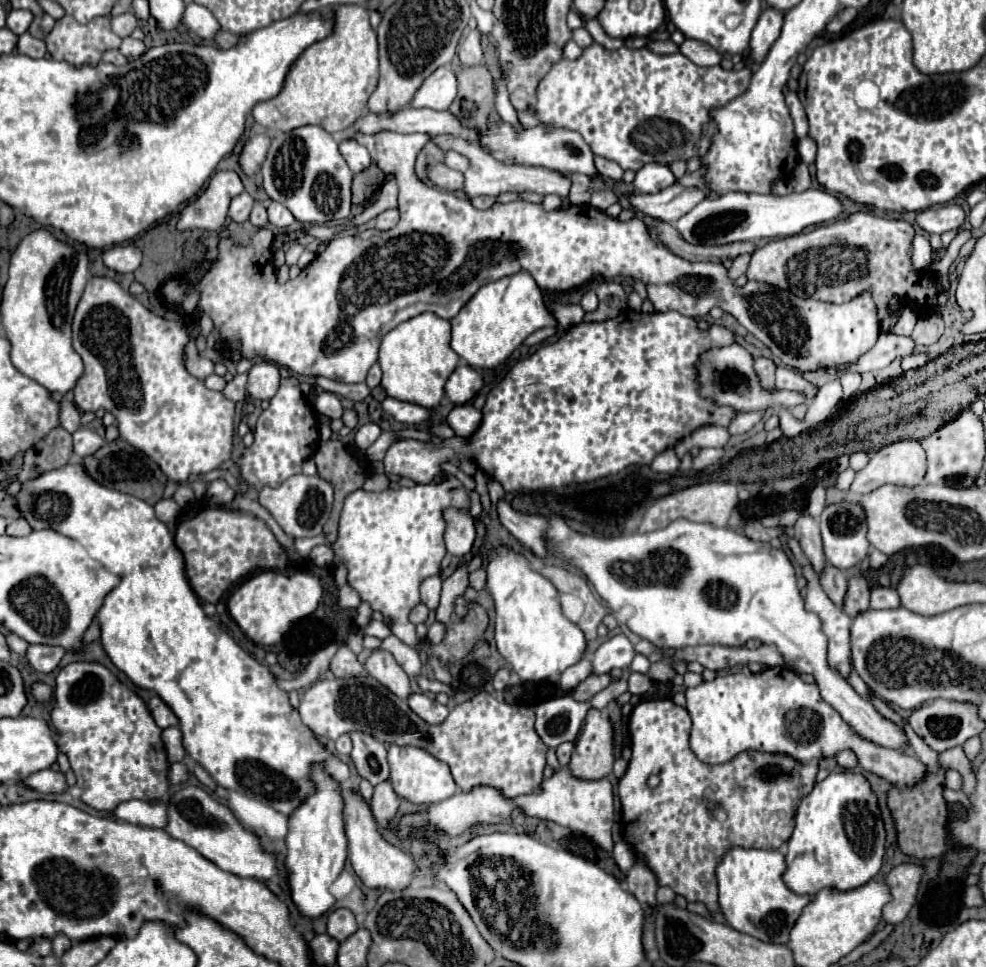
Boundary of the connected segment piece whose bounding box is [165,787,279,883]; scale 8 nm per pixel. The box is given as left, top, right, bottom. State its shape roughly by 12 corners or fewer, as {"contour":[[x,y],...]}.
{"contour":[[201,787],[167,805],[167,833],[227,873],[273,879],[263,851],[233,811]]}

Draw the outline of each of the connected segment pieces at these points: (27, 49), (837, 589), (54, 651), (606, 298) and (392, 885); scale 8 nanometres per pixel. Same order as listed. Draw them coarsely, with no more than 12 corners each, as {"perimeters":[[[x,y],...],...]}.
{"perimeters":[[[31,33],[19,35],[17,51],[29,57],[45,57],[43,39]],[[827,563],[821,587],[837,607],[845,597],[845,573]],[[29,645],[29,663],[39,673],[59,665],[63,647]],[[601,281],[599,309],[589,321],[613,319],[627,307],[627,293],[615,281]],[[343,789],[349,859],[371,889],[403,891],[413,859],[389,845],[351,789]]]}

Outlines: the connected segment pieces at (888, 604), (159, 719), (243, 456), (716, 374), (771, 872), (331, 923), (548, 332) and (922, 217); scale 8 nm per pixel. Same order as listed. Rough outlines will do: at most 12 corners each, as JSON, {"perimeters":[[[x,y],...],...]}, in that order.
{"perimeters":[[[891,587],[871,591],[871,609],[899,607],[897,591]],[[157,695],[149,701],[155,723],[161,729],[177,727],[177,715]],[[281,377],[243,447],[249,491],[303,473],[315,455],[316,411]],[[737,343],[701,357],[701,395],[739,413],[809,401],[761,391]],[[733,847],[717,867],[733,929],[789,943],[811,895],[783,883],[785,855]],[[349,909],[327,915],[327,933],[345,941],[357,929]],[[544,327],[526,340],[528,347],[541,345],[556,333],[553,327]],[[961,205],[925,209],[917,223],[927,233],[945,233],[965,223]]]}

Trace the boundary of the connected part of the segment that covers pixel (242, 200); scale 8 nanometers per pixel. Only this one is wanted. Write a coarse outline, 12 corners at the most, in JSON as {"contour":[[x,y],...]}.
{"contour":[[247,191],[231,199],[229,217],[247,221],[253,203]]}

